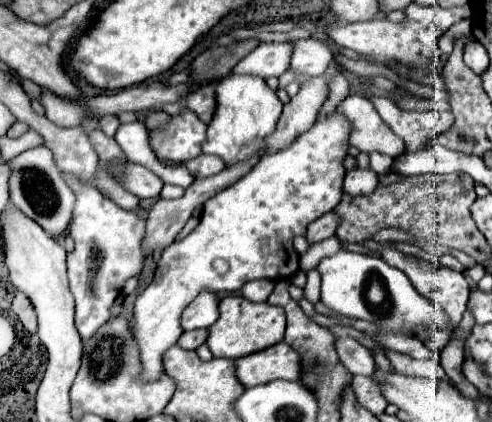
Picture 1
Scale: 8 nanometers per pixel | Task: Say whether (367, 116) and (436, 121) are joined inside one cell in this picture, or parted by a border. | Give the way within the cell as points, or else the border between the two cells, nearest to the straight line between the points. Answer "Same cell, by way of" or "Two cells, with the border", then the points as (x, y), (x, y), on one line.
Two cells, with the border (383, 120), (405, 142), (406, 148), (404, 153)

